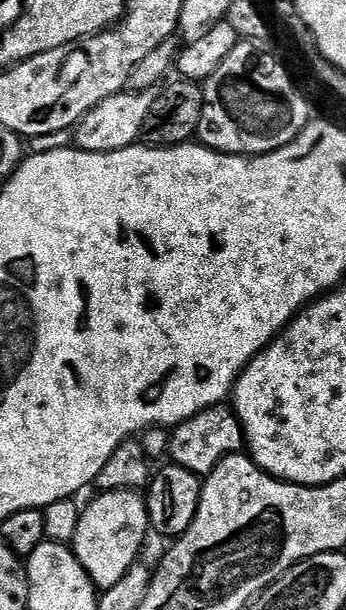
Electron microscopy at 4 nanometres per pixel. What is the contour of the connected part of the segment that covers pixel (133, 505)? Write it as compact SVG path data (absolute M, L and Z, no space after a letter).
M114 490L100 492L87 505L83 505L80 521L70 547L78 562L85 568L97 589L118 586L126 574L141 559L140 547L150 536L148 505L140 492Z

